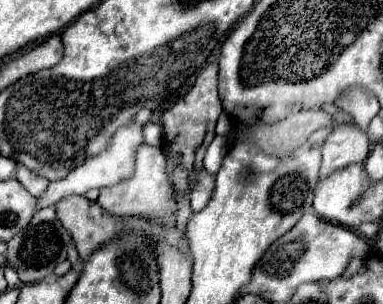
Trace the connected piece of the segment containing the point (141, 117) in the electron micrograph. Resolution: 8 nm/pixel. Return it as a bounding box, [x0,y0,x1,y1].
[36,108,152,210]

